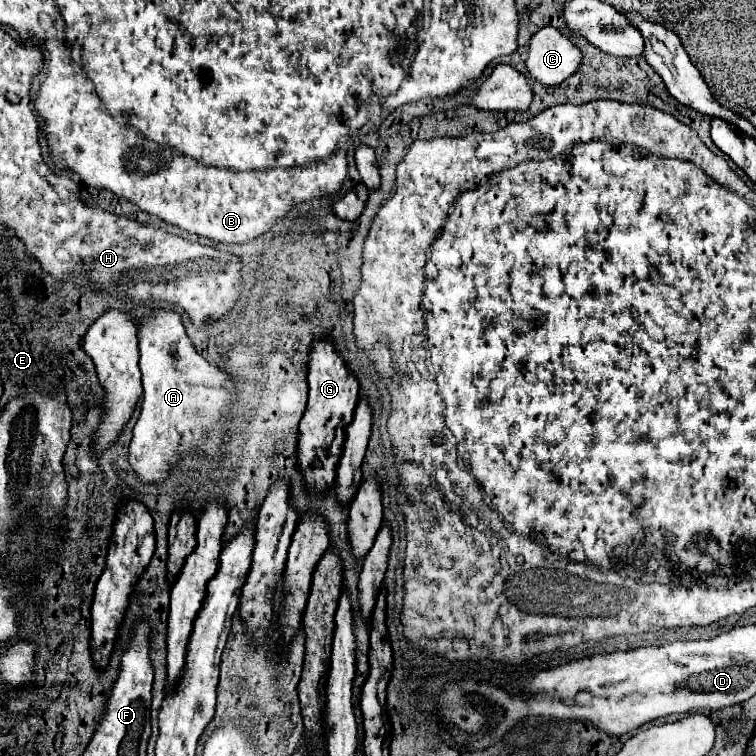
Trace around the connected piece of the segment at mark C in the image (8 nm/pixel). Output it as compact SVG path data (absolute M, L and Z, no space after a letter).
M545 26L529 40L525 64L533 80L557 86L579 68L581 52L557 28Z

